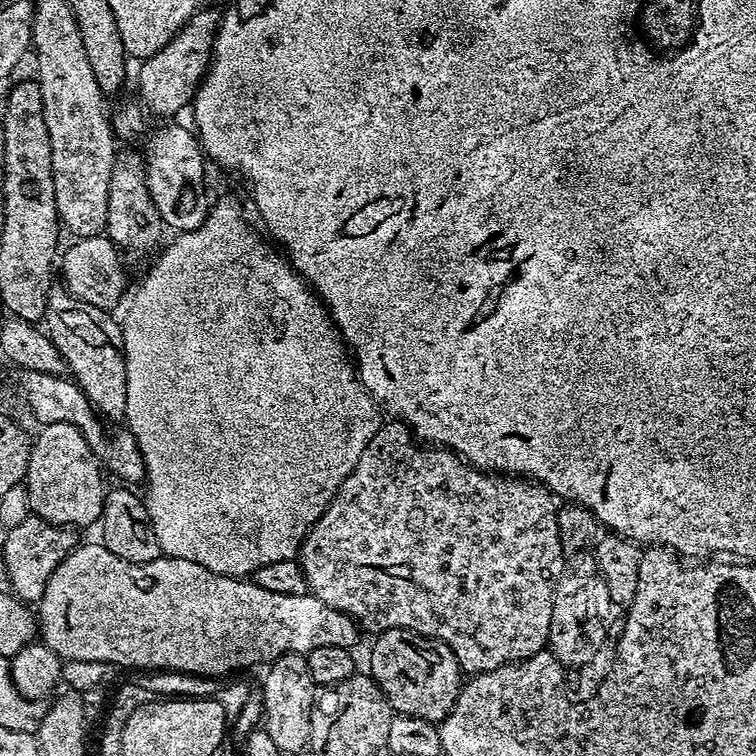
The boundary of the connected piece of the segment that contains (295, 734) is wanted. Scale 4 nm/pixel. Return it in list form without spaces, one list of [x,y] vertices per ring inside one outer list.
[[[288,653],[281,656],[275,663],[275,668],[264,680],[264,702],[268,705],[268,723],[265,730],[272,738],[274,744],[278,746],[281,753],[296,754],[302,751],[308,744],[314,730],[314,714],[318,708],[320,686],[316,679],[310,674],[308,659],[301,653]]]

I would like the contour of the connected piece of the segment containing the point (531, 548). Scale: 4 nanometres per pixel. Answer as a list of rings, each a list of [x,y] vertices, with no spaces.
[[[381,423],[379,430],[374,434],[374,438],[366,446],[366,450],[362,450],[362,458],[358,462],[358,466],[350,473],[346,482],[343,483],[334,503],[324,512],[324,517],[320,520],[320,523],[312,529],[306,543],[303,545],[302,567],[307,591],[311,593],[311,595],[317,596],[322,602],[326,602],[347,613],[354,620],[363,625],[363,627],[365,624],[368,628],[376,628],[375,631],[377,633],[385,632],[391,628],[408,628],[411,632],[420,632],[423,636],[428,636],[432,640],[441,640],[443,644],[449,644],[454,650],[456,661],[460,664],[461,673],[464,674],[475,674],[477,672],[485,672],[486,670],[494,670],[503,664],[512,664],[515,660],[529,660],[536,652],[545,651],[546,645],[549,643],[548,635],[550,634],[551,610],[554,608],[554,600],[556,598],[556,584],[559,583],[561,577],[564,576],[566,572],[566,567],[564,567],[566,553],[562,546],[560,531],[558,530],[558,497],[555,496],[549,488],[545,488],[544,485],[539,482],[533,482],[531,479],[517,478],[512,474],[497,474],[482,468],[476,468],[475,465],[465,460],[463,456],[443,446],[426,446],[428,448],[423,448],[418,442],[420,440],[414,435],[413,429],[409,427],[407,423],[399,423],[400,424]]]

